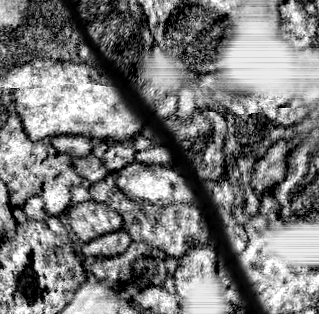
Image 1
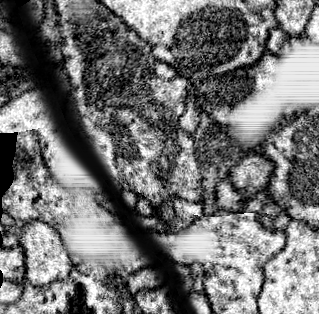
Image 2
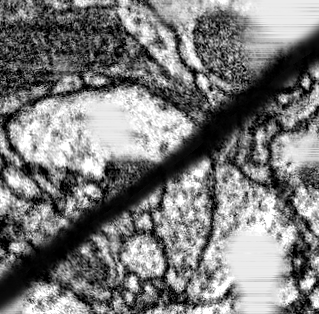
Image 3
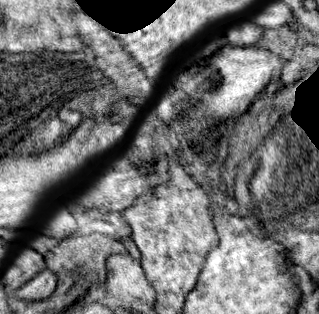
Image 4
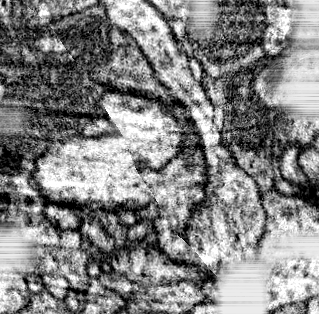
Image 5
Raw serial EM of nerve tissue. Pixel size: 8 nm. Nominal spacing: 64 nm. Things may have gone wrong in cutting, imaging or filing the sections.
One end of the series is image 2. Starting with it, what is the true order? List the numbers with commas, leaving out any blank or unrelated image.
2, 1, 4, 5, 3

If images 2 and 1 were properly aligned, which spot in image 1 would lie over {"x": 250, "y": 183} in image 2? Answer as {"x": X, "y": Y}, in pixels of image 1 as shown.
{"x": 259, "y": 188}

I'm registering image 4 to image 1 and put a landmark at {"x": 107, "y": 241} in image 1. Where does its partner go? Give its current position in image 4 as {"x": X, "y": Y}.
{"x": 36, "y": 286}

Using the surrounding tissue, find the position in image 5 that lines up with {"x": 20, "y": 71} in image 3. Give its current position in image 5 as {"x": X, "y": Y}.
{"x": 44, "y": 118}

